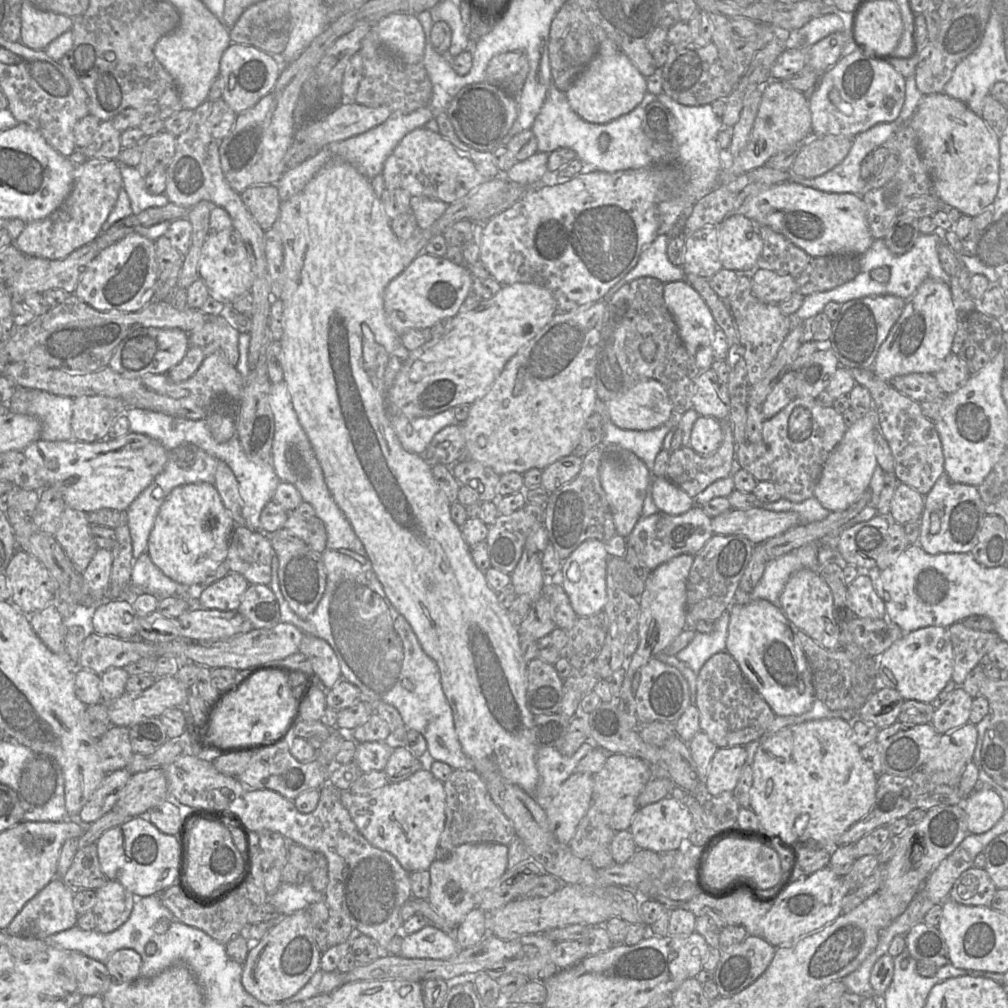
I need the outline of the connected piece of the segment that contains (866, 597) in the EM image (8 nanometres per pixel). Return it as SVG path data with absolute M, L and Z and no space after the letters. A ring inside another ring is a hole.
M858 574L847 586L850 609L858 618L881 619L886 617L884 601L876 593L871 578Z

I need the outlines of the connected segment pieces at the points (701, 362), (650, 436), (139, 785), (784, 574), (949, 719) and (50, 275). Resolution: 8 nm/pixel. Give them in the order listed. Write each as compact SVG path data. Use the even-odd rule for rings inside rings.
M686 280L664 283L663 297L666 307L677 325L681 341L687 352L693 357L696 366L700 372L711 369L714 362L712 342L718 327L708 306Z
M673 415L665 424L647 431L621 429L604 417L604 436L600 445L619 446L634 453L651 472L655 458L662 450L664 437L677 427L678 417Z
M151 768L131 774L111 811L124 819L145 816L149 809L168 798L168 783L163 768Z
M811 542L767 561L764 573L751 592L737 588L733 604L747 604L757 599L767 600L779 607L780 595L793 573L801 569L820 572L818 562L820 542Z
M962 687L955 688L948 698L934 710L931 725L945 734L969 722L973 697Z
M94 240L93 242L78 248L68 256L58 260L27 257L19 270L11 278L3 282L15 300L21 300L30 293L42 294L50 289L62 289L66 293L73 294L87 265L100 251L101 250L98 250Z

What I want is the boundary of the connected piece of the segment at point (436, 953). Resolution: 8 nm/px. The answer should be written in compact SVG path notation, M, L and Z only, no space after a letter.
M425 926L403 938L399 956L404 958L449 959L461 949L453 935Z

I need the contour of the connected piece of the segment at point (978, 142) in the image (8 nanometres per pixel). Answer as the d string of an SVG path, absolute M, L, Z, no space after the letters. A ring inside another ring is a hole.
M945 93L923 96L909 120L916 134L920 155L928 169L937 197L945 207L956 208L963 215L976 217L991 208L999 188L999 138L963 102Z

